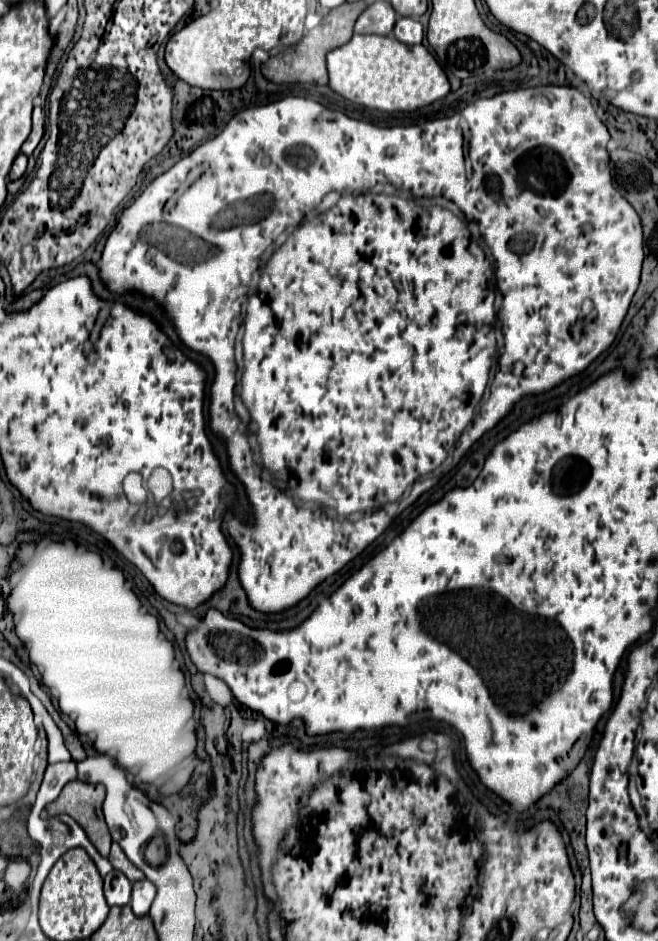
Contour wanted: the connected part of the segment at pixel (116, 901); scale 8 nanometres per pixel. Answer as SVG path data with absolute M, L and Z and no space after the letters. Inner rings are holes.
M111 870L105 876L103 890L105 890L105 898L107 898L109 906L125 906L125 904L129 904L131 882L119 870Z

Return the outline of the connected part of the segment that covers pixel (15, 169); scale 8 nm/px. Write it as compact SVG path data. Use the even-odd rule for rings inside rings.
M19 154L19 156L15 158L15 162L13 162L13 166L11 166L9 180L17 180L17 178L21 178L23 172L25 172L25 168L27 168L27 156L25 156L25 154Z

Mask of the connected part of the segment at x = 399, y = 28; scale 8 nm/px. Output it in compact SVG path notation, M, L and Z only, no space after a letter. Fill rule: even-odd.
M399 18L393 28L393 36L403 44L421 44L423 26L415 18Z

